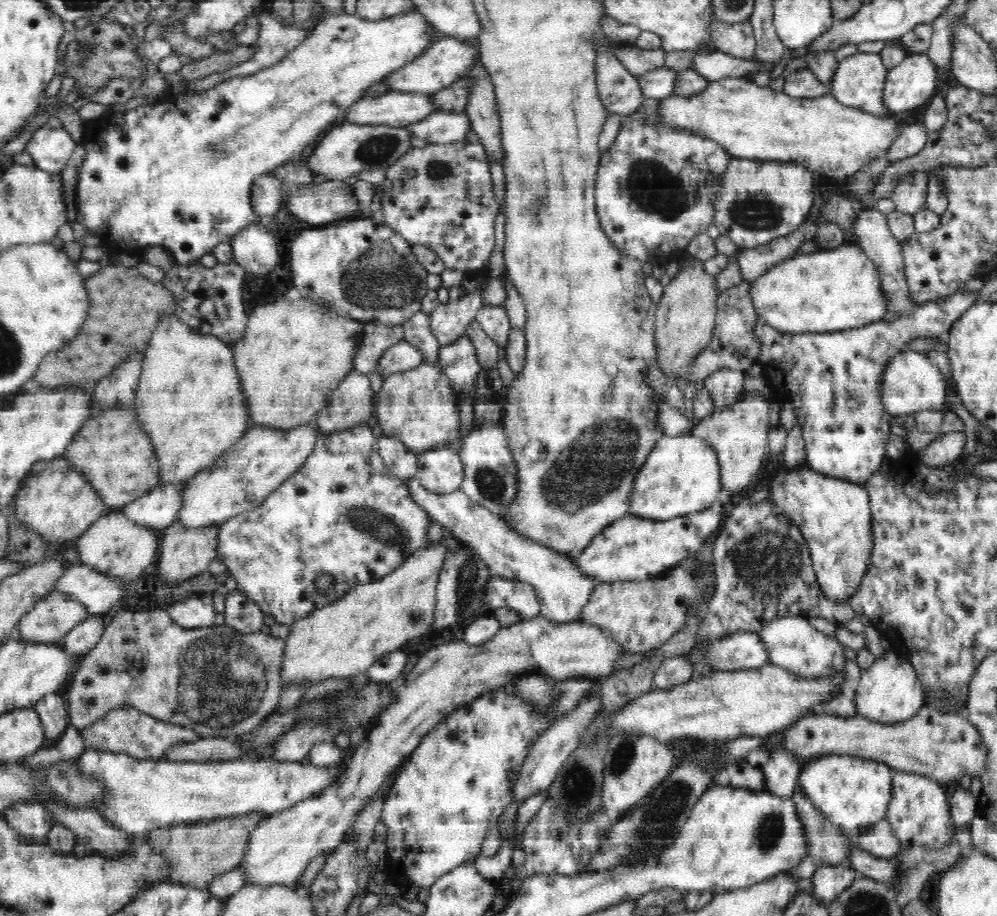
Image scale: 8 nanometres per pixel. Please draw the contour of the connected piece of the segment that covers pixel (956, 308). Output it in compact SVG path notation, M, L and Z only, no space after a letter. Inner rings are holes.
M958 291L946 300L918 305L910 315L892 322L880 321L880 326L868 326L868 330L852 330L852 334L796 334L776 330L762 317L757 318L756 326L753 327L753 338L759 344L756 364L762 366L772 390L783 392L786 401L793 404L795 418L798 418L797 426L801 429L805 444L805 464L808 468L812 468L813 472L820 473L821 476L848 481L860 485L860 488L864 488L870 482L870 478L882 466L882 460L886 456L884 448L890 436L890 424L895 422L895 416L888 413L880 402L879 386L882 384L882 374L887 362L896 353L907 351L906 344L912 338L924 338L926 334L945 336L976 296L978 292Z

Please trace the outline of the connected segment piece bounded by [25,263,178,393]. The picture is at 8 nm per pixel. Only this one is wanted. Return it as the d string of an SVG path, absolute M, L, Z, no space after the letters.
M104 263L90 278L85 279L92 299L92 322L88 322L88 334L60 358L48 358L38 368L35 378L26 385L25 392L33 393L56 388L77 387L80 392L94 388L103 378L124 364L132 354L142 354L162 318L177 316L178 301L162 282L146 279L136 266L124 267Z

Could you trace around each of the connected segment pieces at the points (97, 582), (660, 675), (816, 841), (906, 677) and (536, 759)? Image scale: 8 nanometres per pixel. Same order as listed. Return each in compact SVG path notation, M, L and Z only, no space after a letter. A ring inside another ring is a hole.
M84 564L69 566L64 570L62 577L58 579L54 592L62 592L67 596L72 596L83 606L87 607L90 615L109 615L122 601L122 591L113 582L109 582L108 577L94 573L92 568L87 568Z
M676 654L662 661L655 670L653 678L655 688L668 690L695 678L693 668L687 661L685 654Z
M799 785L793 792L792 800L794 801L794 805L796 805L796 811L798 811L800 821L804 823L804 834L806 835L808 852L807 858L804 858L798 866L790 869L791 877L794 877L794 879L810 879L813 872L824 865L849 866L852 844L848 838L843 833L830 834L830 822L828 822L825 814L801 791Z
M890 648L882 658L876 658L870 668L861 670L861 680L856 689L856 717L878 725L902 725L918 717L918 710L923 708L924 691L914 667L906 658L900 657Z
M600 690L600 694L596 698L584 700L574 713L567 715L558 723L552 725L536 742L533 742L528 756L525 758L520 776L516 781L515 788L512 790L512 800L523 803L528 797L535 796L536 793L547 792L566 759L580 746L585 730L590 726L590 722L594 720L594 716L602 711L600 697L602 697L602 690Z

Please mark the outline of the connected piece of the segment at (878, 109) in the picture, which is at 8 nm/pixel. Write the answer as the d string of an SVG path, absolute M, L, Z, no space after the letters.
M858 52L840 60L835 68L836 72L832 77L829 87L830 95L840 102L840 105L853 109L862 110L876 116L889 116L888 108L883 102L883 88L887 82L887 72L889 71L880 56L876 52Z

